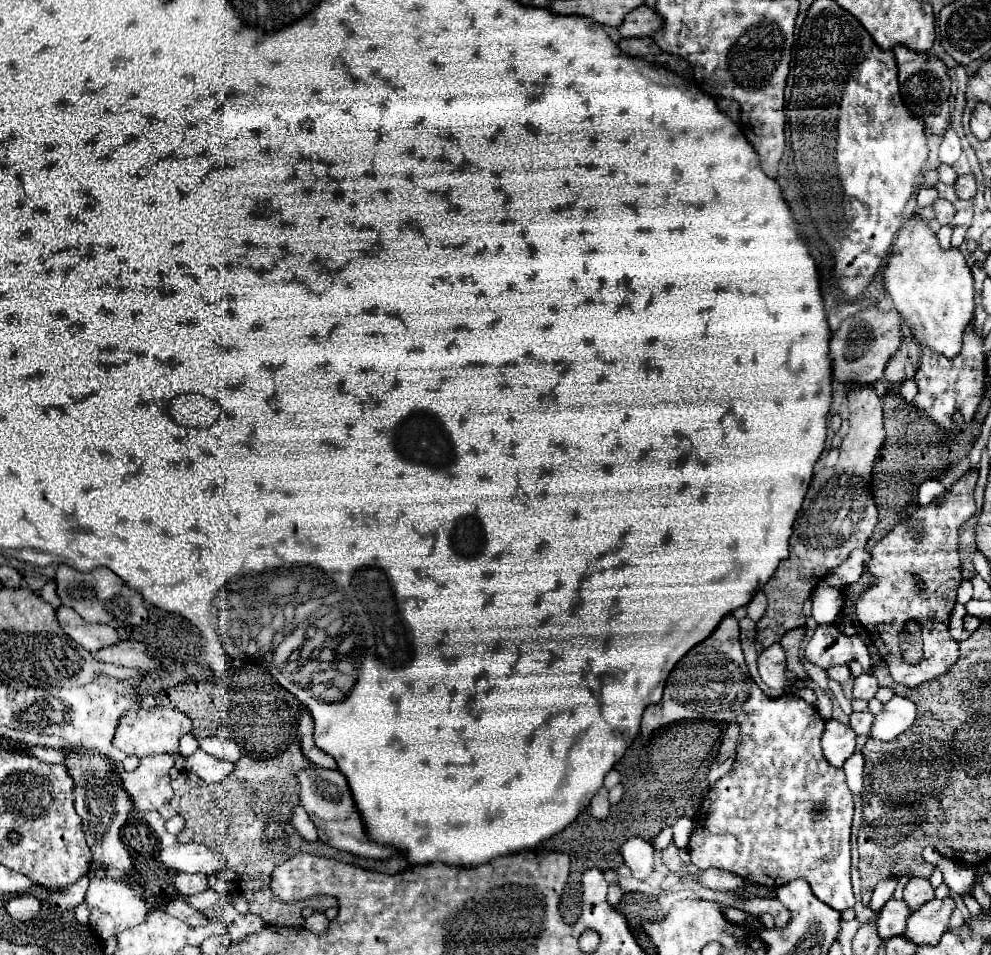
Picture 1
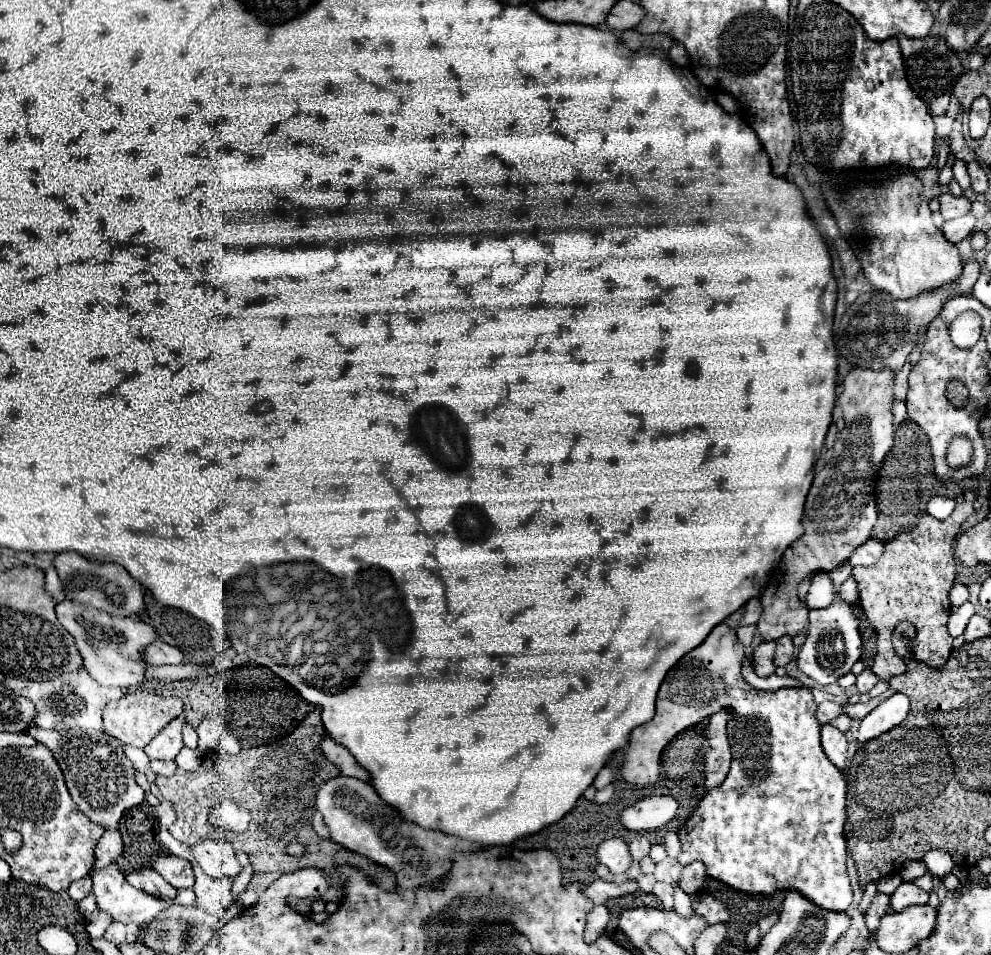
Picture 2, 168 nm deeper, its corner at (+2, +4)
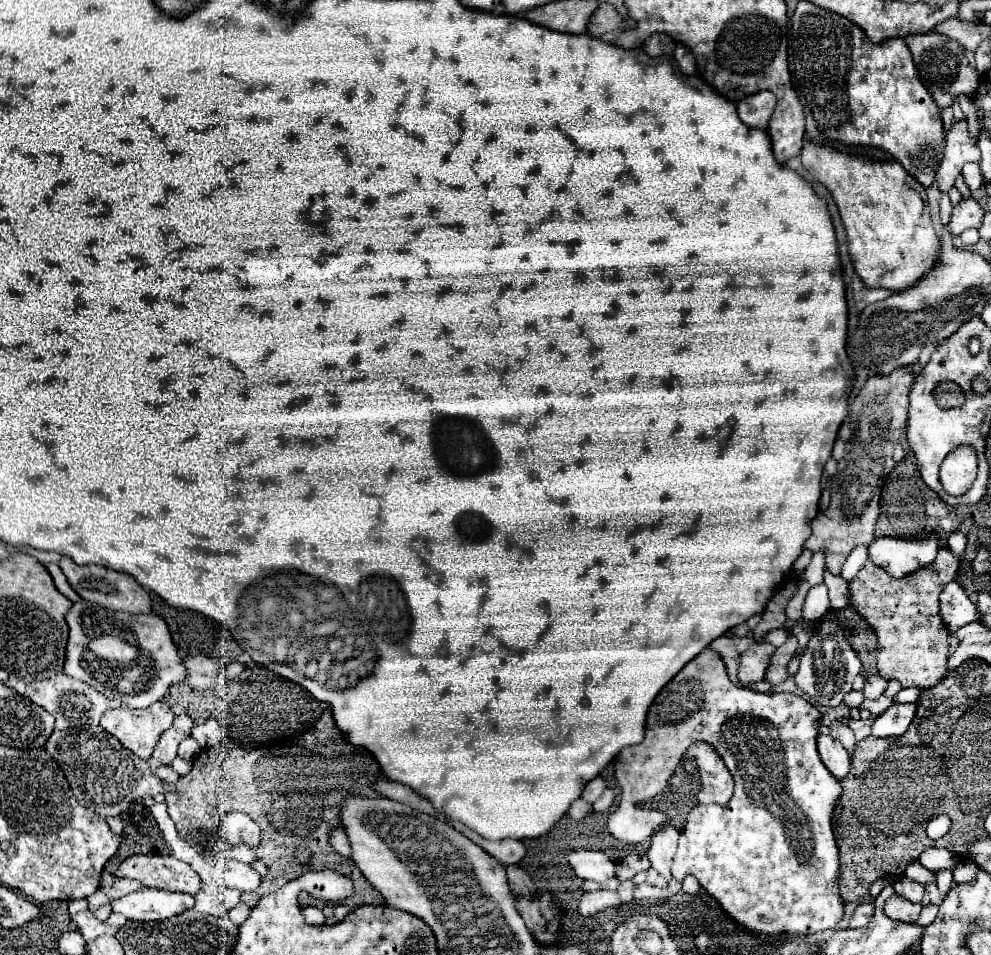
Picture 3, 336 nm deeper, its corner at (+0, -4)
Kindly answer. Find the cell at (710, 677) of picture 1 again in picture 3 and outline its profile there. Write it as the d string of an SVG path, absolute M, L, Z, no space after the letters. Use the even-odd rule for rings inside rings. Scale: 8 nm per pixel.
M705 648L657 694L657 698L655 698L653 706L649 708L649 714L647 714L647 738L637 746L623 748L615 758L615 778L617 778L617 782L623 790L623 800L629 800L633 804L643 804L643 802L651 800L666 790L673 770L677 768L677 764L681 762L681 758L685 756L685 752L691 744L695 744L697 740L705 740L719 750L729 772L733 774L735 794L725 806L703 804L703 806L697 806L693 812L689 812L687 824L685 824L685 828L681 830L681 836L679 836L679 848L677 848L677 854L673 858L671 874L679 882L687 874L693 874L699 880L699 884L723 906L723 910L737 924L741 924L743 928L757 932L757 934L765 934L765 936L777 936L781 932L797 934L797 936L813 934L813 932L821 932L825 928L835 928L841 922L841 918L845 916L845 902L839 894L839 846L837 846L835 836L833 836L833 812L835 812L835 806L837 806L843 790L841 790L841 782L825 768L825 764L821 762L821 758L817 754L819 728L821 728L821 712L817 710L817 706L813 706L811 702L807 702L805 698L801 698L797 694L775 694L775 692L773 694L761 694L761 692L755 692L755 690L749 690L749 688L737 688L727 676L727 668L725 668L723 658L713 648Z

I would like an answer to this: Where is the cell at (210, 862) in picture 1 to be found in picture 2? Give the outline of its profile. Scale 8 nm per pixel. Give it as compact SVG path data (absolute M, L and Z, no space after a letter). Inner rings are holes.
M205 840L197 846L191 846L193 856L197 860L197 864L201 866L201 870L209 876L215 878L235 878L243 868L237 862L235 850L229 842L221 842L221 840Z

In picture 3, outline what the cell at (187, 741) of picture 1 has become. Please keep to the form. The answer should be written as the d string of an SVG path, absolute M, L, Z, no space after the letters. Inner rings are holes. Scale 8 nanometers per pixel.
M187 736L187 738L179 744L179 756L185 758L185 760L195 760L199 752L201 752L201 746L199 746L197 740L191 738L191 736Z

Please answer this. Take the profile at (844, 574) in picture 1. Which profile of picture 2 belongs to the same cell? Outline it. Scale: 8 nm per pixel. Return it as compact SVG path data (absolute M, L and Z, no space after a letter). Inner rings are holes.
M869 538L865 544L861 544L861 546L851 554L849 562L851 562L853 566L859 566L859 564L871 566L871 564L875 564L875 562L879 560L879 556L883 554L883 548L885 548L885 544L883 544L879 538Z

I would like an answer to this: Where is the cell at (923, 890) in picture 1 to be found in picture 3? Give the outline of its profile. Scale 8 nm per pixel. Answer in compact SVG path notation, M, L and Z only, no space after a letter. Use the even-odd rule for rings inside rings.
M895 894L891 900L885 902L883 910L889 918L893 920L899 920L899 922L915 922L921 914L921 904L915 904L915 902L909 902L907 898Z

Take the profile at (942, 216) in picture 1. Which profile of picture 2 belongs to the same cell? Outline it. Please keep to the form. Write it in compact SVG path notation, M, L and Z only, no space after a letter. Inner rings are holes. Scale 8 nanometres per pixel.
M941 194L939 204L941 204L941 214L943 214L945 220L959 218L959 216L963 216L971 210L971 202L965 196L957 198L953 194Z

